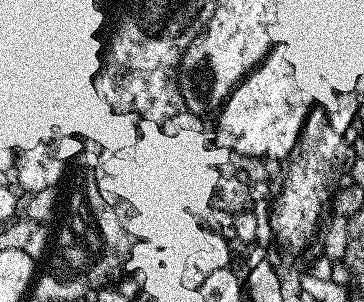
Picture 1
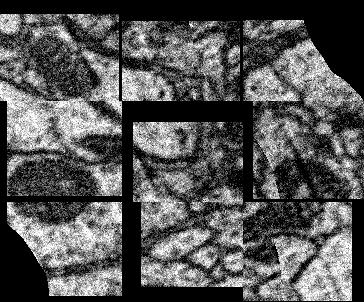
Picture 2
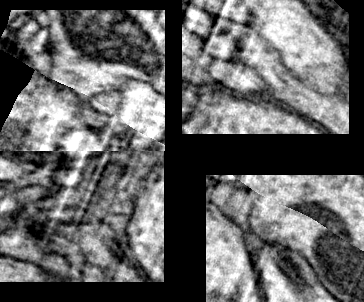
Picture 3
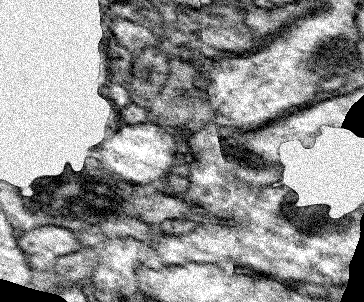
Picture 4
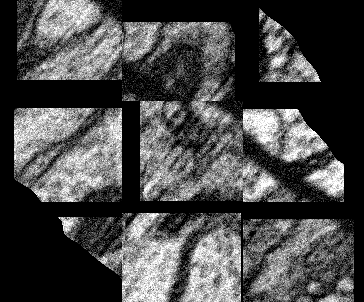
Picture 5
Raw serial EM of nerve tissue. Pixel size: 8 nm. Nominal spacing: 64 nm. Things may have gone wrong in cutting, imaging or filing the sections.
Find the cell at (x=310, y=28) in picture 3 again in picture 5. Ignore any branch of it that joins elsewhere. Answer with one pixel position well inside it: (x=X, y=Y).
(x=77, y=9)

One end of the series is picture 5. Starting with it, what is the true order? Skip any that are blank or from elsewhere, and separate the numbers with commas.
5, 4, 1, 2, 3

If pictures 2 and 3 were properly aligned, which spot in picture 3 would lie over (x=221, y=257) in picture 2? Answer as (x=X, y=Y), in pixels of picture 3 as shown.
(x=204, y=35)

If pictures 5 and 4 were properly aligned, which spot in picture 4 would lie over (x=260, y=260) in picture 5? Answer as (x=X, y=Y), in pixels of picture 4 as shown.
(x=216, y=57)

